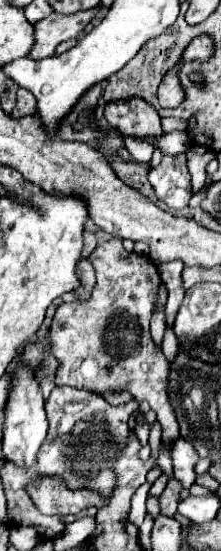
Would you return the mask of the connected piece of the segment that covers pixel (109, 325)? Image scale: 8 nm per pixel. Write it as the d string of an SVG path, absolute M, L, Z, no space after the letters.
M110 238L100 244L90 254L90 262L96 272L92 298L84 304L62 304L56 310L46 340L30 342L22 358L38 368L42 356L52 352L60 362L60 386L74 386L98 394L110 392L110 388L130 392L138 404L146 402L156 412L162 424L162 442L172 446L178 436L178 422L168 402L170 364L150 336L150 318L160 274L148 256L126 252L120 238Z

